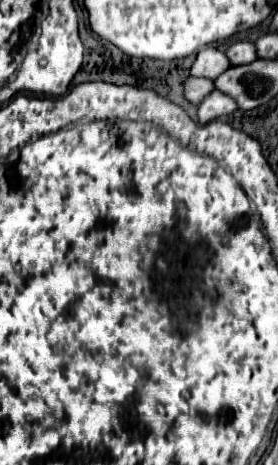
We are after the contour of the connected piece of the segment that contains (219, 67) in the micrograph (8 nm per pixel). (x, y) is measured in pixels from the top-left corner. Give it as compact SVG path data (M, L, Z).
M212 46L198 52L196 62L192 66L192 76L204 76L204 78L218 78L226 68L230 68L230 60L222 50L216 50Z

